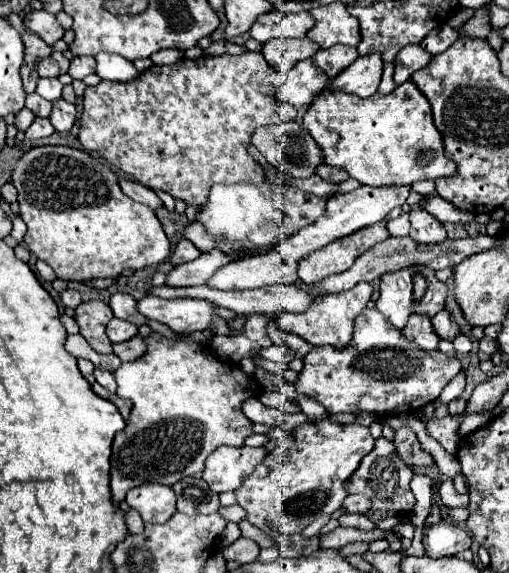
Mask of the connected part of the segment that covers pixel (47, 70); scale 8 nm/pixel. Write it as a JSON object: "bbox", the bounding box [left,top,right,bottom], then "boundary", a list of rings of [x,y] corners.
{"bbox":[38,57,60,77],"boundary":[[[46,57],[38,65],[38,75],[40,77],[60,77],[60,67],[52,57]]]}

